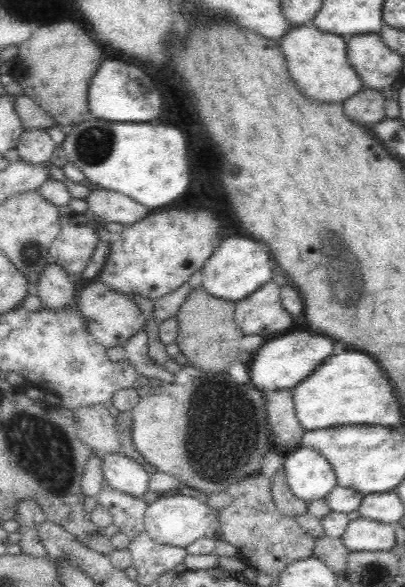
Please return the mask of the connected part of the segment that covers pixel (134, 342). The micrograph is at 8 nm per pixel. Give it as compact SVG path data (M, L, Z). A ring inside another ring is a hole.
M139 329L129 337L127 343L122 345L126 349L126 361L129 362L141 376L160 380L161 383L175 383L175 375L164 369L164 366L157 366L147 356L147 331Z

